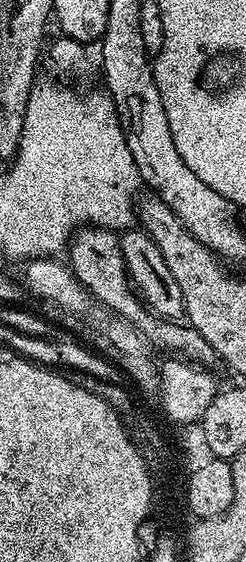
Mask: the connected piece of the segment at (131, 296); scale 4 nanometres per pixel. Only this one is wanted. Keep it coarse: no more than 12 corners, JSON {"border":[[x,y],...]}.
{"border":[[81,227],[66,264],[93,302],[168,355],[212,367],[214,347],[132,288],[119,236]]}

